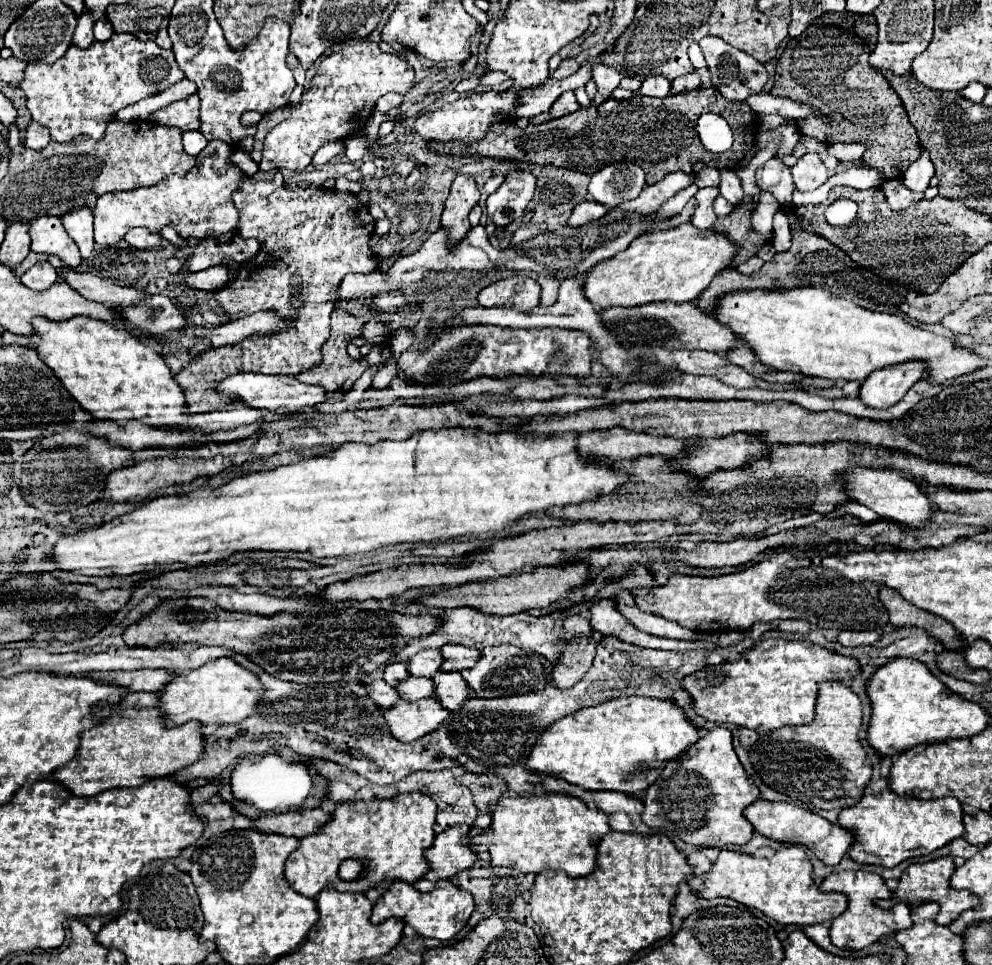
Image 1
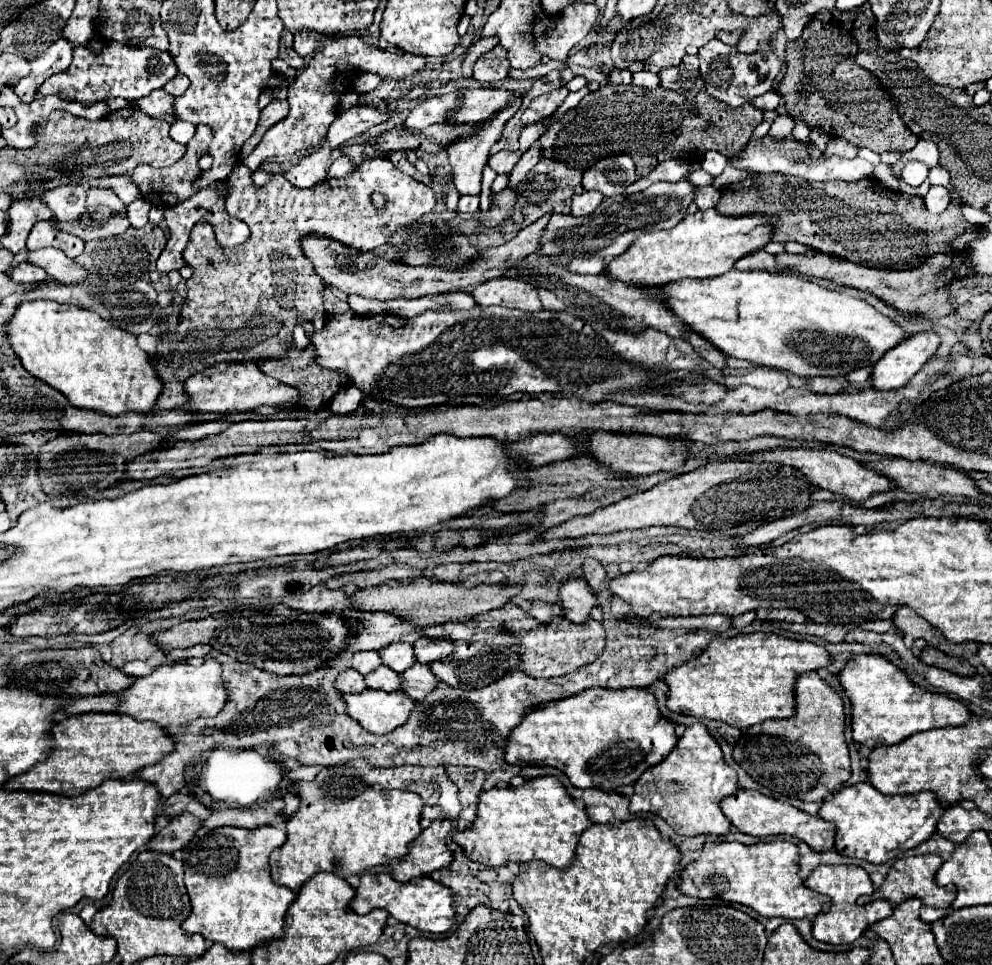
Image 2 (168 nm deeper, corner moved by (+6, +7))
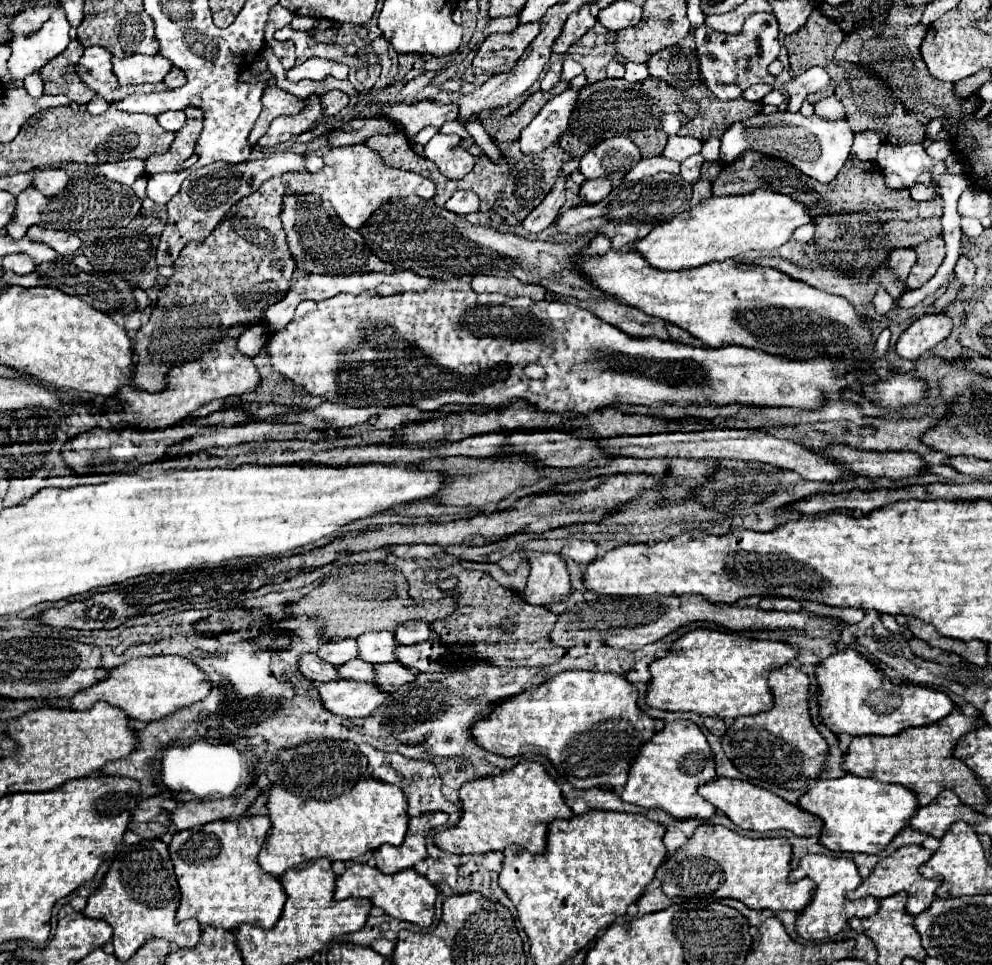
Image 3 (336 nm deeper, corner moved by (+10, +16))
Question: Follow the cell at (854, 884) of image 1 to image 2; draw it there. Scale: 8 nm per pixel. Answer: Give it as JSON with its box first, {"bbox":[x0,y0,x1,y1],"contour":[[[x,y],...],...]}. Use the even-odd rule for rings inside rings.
{"bbox":[803,865,894,945],"contour":[[[819,865],[803,883],[805,883],[805,887],[809,887],[813,891],[825,893],[827,897],[831,897],[829,911],[819,913],[813,919],[813,937],[817,941],[831,943],[831,945],[853,943],[869,925],[893,914],[894,906],[884,899],[877,899],[866,905],[857,905],[857,897],[873,893],[873,883],[863,867],[857,867],[857,865]]]}

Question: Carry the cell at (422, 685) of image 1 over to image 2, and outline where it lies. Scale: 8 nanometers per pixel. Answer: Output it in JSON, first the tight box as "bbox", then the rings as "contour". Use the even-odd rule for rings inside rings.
{"bbox":[365,665,401,691],"contour":[[[381,665],[379,669],[367,673],[365,681],[367,681],[369,689],[385,689],[385,691],[401,689],[401,675],[395,673],[393,669],[387,669],[385,665]]]}

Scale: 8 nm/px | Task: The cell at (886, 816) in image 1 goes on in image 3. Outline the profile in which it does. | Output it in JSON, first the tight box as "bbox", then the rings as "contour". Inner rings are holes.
{"bbox":[797,774,919,854],"contour":[[[845,774],[833,780],[817,780],[817,784],[797,802],[803,810],[823,820],[821,844],[835,852],[881,854],[887,844],[905,828],[919,808],[915,792],[905,786],[885,784],[879,780]]]}

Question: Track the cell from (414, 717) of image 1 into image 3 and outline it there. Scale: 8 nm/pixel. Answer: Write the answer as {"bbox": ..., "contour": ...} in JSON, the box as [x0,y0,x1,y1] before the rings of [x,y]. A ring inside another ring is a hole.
{"bbox":[315,680,389,718],"contour":[[[337,680],[325,684],[315,682],[315,688],[319,688],[323,706],[327,710],[351,718],[371,716],[389,698],[389,694],[383,692],[377,684],[355,680]]]}

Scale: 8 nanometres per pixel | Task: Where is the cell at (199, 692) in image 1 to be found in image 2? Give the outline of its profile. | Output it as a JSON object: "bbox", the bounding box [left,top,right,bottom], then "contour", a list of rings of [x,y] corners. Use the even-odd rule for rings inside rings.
{"bbox":[115,659,227,727],"contour":[[[205,659],[203,665],[197,667],[187,663],[171,663],[157,667],[147,677],[137,677],[135,683],[119,695],[115,711],[165,727],[169,723],[183,725],[199,717],[215,717],[223,709],[225,701],[227,693],[221,683],[221,665],[215,659]]]}

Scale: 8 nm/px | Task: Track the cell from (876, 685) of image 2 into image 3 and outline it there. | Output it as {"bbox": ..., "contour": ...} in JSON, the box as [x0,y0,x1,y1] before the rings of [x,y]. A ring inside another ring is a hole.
{"bbox":[817,650,953,734],"contour":[[[843,650],[825,658],[817,670],[819,704],[823,724],[835,734],[899,734],[911,726],[927,726],[951,714],[953,702],[945,692],[919,684],[893,684],[875,664],[865,660],[857,650]]]}

